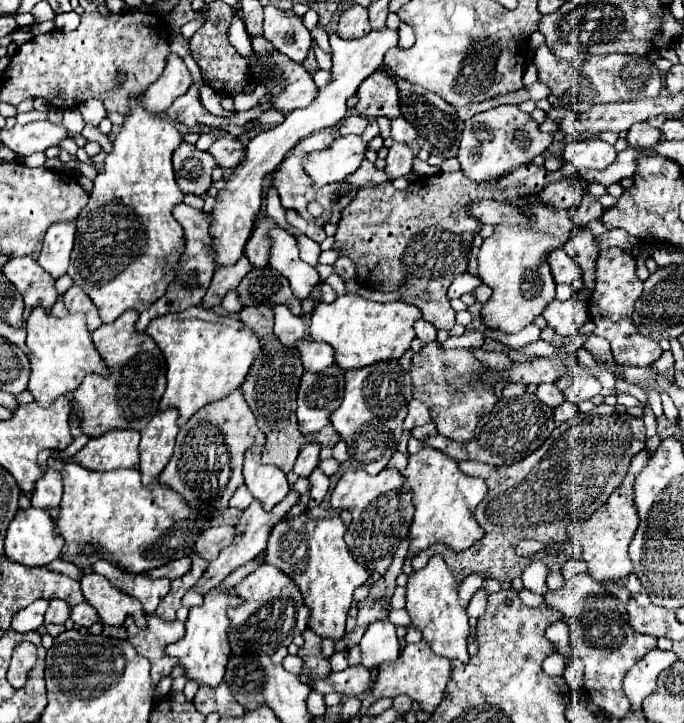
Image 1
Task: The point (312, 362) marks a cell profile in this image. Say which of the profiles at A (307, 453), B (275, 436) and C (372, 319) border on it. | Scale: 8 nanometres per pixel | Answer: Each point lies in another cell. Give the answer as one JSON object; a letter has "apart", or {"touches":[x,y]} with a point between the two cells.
{"A":"apart","B":{"touches":[300,358]},"C":{"touches":[326,343]}}

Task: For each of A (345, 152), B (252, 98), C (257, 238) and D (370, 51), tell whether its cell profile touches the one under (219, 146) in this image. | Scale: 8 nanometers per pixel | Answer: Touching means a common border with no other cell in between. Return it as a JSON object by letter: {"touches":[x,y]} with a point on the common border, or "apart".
{"A":"apart","B":"apart","C":"apart","D":{"touches":[242,159]}}

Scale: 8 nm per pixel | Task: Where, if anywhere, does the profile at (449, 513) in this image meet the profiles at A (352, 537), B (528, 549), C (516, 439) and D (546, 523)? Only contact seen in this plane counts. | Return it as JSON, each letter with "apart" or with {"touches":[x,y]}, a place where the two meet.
{"A":{"touches":[411,502]},"B":"apart","C":{"touches":[442,452]},"D":{"touches":[473,511]}}

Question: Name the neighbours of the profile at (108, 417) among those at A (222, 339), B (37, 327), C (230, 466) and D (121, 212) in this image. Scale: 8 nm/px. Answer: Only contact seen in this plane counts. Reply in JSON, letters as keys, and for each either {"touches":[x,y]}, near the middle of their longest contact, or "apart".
{"A":{"touches":[165,366]},"B":{"touches":[100,355]},"C":"apart","D":{"touches":[122,314]}}

